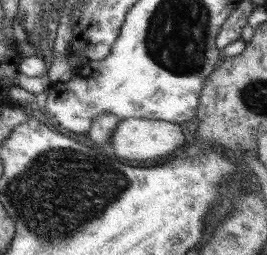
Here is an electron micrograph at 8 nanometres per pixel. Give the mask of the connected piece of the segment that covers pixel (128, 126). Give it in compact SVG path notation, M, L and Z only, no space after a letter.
M141 118L119 121L110 140L111 154L129 160L157 160L183 144L185 134L179 124Z

